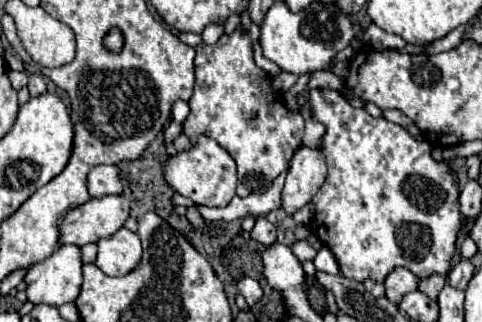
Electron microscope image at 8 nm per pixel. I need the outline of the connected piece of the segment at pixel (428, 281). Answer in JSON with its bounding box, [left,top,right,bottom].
[418,274,446,300]

